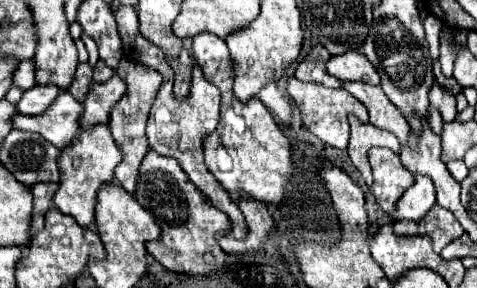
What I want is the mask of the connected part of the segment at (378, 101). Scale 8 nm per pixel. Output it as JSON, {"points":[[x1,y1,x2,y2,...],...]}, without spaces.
{"points":[[341,82,341,88,351,92,357,100,361,100,365,104,365,108,369,110,371,124,393,132,399,138,399,142,405,142,409,138,411,128,409,128,405,116,385,96,385,92,381,92,379,86,369,86,365,82]]}

